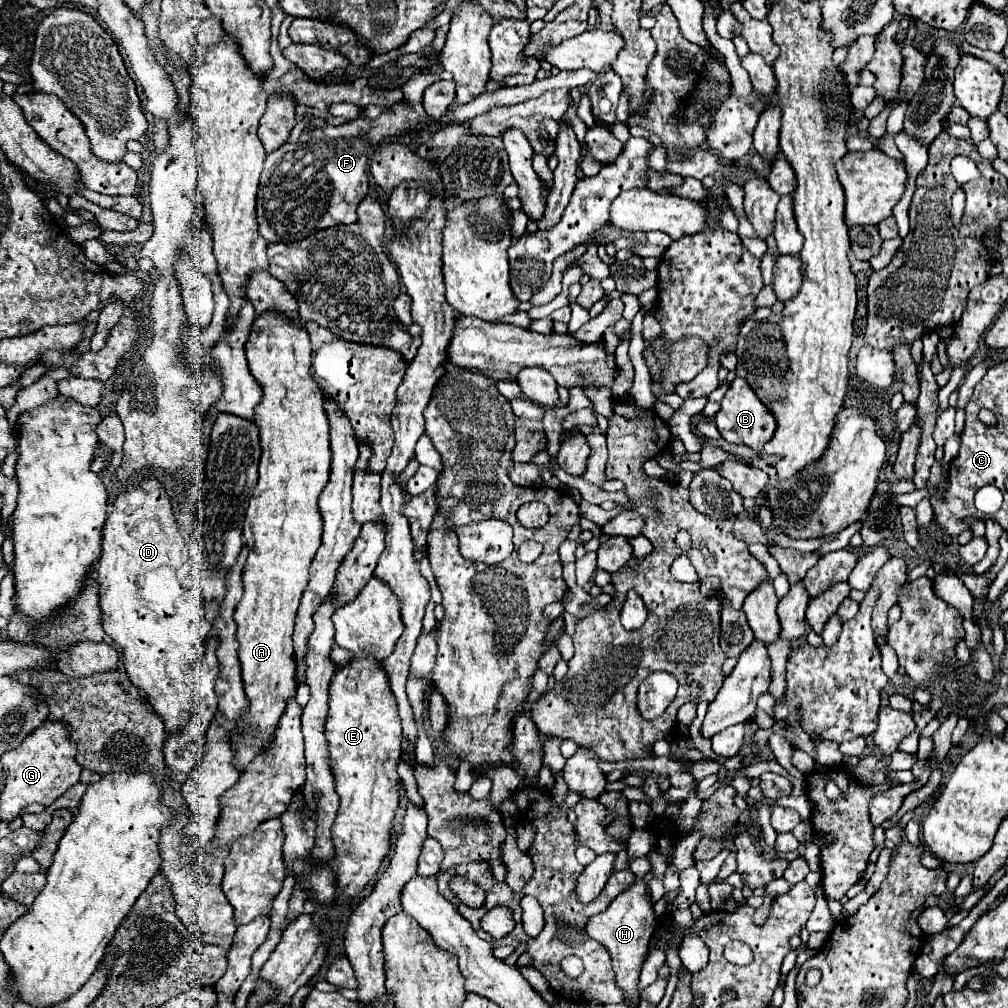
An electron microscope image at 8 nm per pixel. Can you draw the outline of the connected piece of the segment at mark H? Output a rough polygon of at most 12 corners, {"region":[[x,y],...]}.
{"region":[[636,878],[586,934],[612,954],[626,1000],[638,1000],[654,930],[652,896]]}

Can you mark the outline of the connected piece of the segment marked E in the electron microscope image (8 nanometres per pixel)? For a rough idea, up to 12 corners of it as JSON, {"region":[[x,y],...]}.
{"region":[[382,662],[332,676],[336,874],[354,898],[390,850],[402,726]]}

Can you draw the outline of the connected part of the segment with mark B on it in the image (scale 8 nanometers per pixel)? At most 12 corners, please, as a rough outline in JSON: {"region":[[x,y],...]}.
{"region":[[736,378],[714,416],[720,436],[762,450],[774,416]]}

